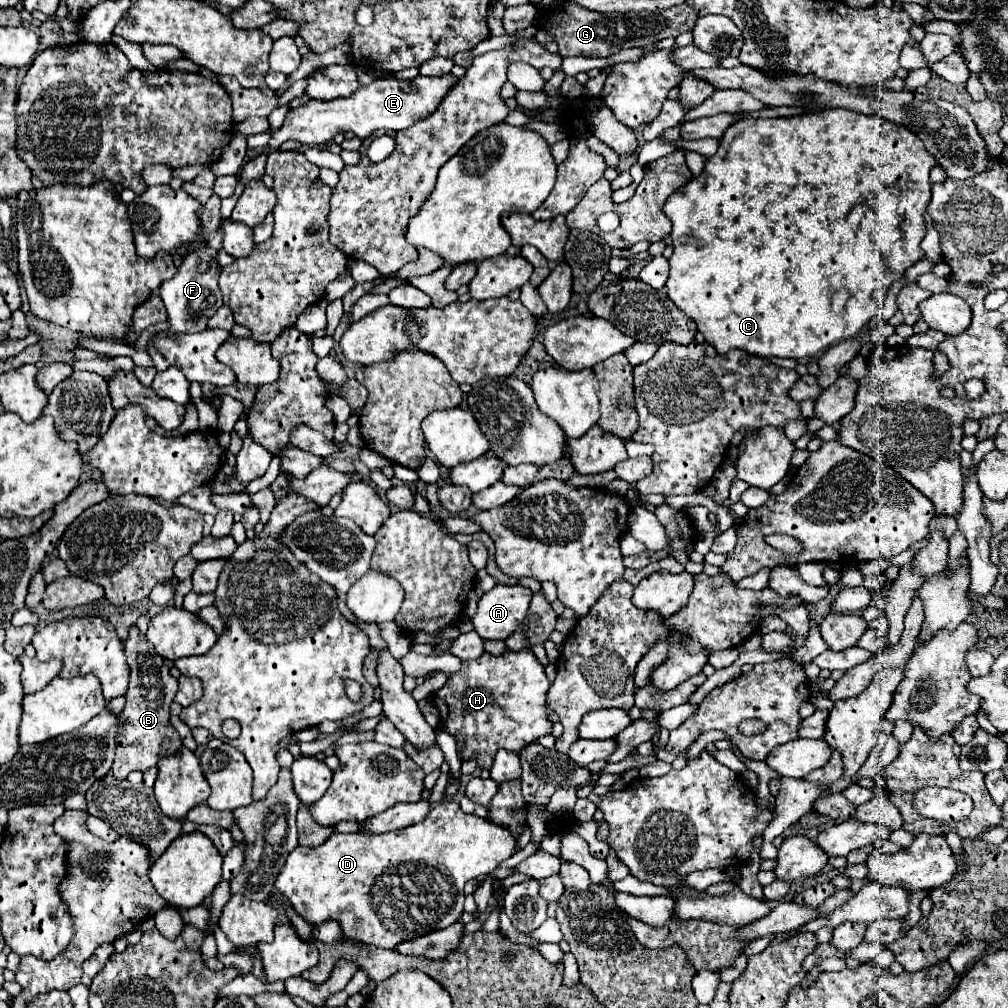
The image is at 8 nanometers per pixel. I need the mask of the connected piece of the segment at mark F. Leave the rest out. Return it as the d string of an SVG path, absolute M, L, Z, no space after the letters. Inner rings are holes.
M204 246L194 254L188 254L188 258L184 258L182 266L178 268L178 274L170 282L164 282L160 286L158 294L168 312L168 334L192 334L202 332L206 328L208 320L222 306L222 292L218 288L220 270L222 268L216 262L216 250Z

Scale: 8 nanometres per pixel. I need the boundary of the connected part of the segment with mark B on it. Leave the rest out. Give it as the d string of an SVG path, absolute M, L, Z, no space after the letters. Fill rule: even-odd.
M130 628L130 636L124 642L124 652L126 652L126 660L130 666L130 684L128 684L128 692L126 692L126 706L122 710L122 722L126 720L126 728L122 726L122 738L118 738L118 746L116 746L116 758L112 764L112 774L116 780L124 780L132 770L148 770L152 766L158 764L158 760L162 756L170 756L176 754L182 748L182 740L176 734L176 730L170 724L170 704L174 700L174 694L178 690L178 680L168 672L168 668L164 666L164 658L156 654L156 650L138 634L138 628Z

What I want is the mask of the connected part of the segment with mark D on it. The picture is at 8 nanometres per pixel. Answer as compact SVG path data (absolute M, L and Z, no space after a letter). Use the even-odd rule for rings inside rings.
M444 800L440 804L436 804L428 816L410 826L410 828L402 828L402 830L396 830L396 832L386 832L386 834L378 834L378 836L364 836L364 834L332 834L322 846L318 848L306 848L306 846L296 846L292 852L290 852L290 858L286 860L286 866L282 868L282 872L278 874L276 878L276 890L286 896L292 904L292 908L306 920L306 922L312 922L312 924L320 924L320 922L328 922L328 920L336 920L340 924L342 930L346 930L344 936L348 938L354 938L354 940L364 940L366 942L366 926L378 926L378 934L386 934L386 930L382 930L382 922L386 922L386 918L390 918L390 950L400 944L400 942L406 942L406 940L412 940L412 938L418 938L418 936L424 936L426 932L432 932L432 930L440 930L440 928L446 928L450 924L454 924L460 914L464 912L464 884L470 880L470 878L478 878L478 876L486 876L488 872L492 872L494 868L498 868L498 864L506 858L510 858L512 854L516 854L520 848L518 848L518 842L516 838L512 836L512 832L504 826L498 826L486 818L480 818L476 814L466 814L462 812L460 804L458 802L452 802L452 800Z

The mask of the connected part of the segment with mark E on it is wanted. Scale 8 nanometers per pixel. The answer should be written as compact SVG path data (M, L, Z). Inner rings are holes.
M446 74L440 78L426 78L416 76L414 80L398 80L398 78L384 78L374 80L368 86L360 86L348 98L334 98L334 100L310 100L304 106L298 106L288 112L284 126L278 132L272 132L272 138L266 146L268 152L278 150L286 140L298 140L308 146L320 146L330 142L338 132L354 132L360 140L368 138L374 130L404 130L410 128L420 118L428 118L444 100L444 96L456 86L458 78L454 74Z

